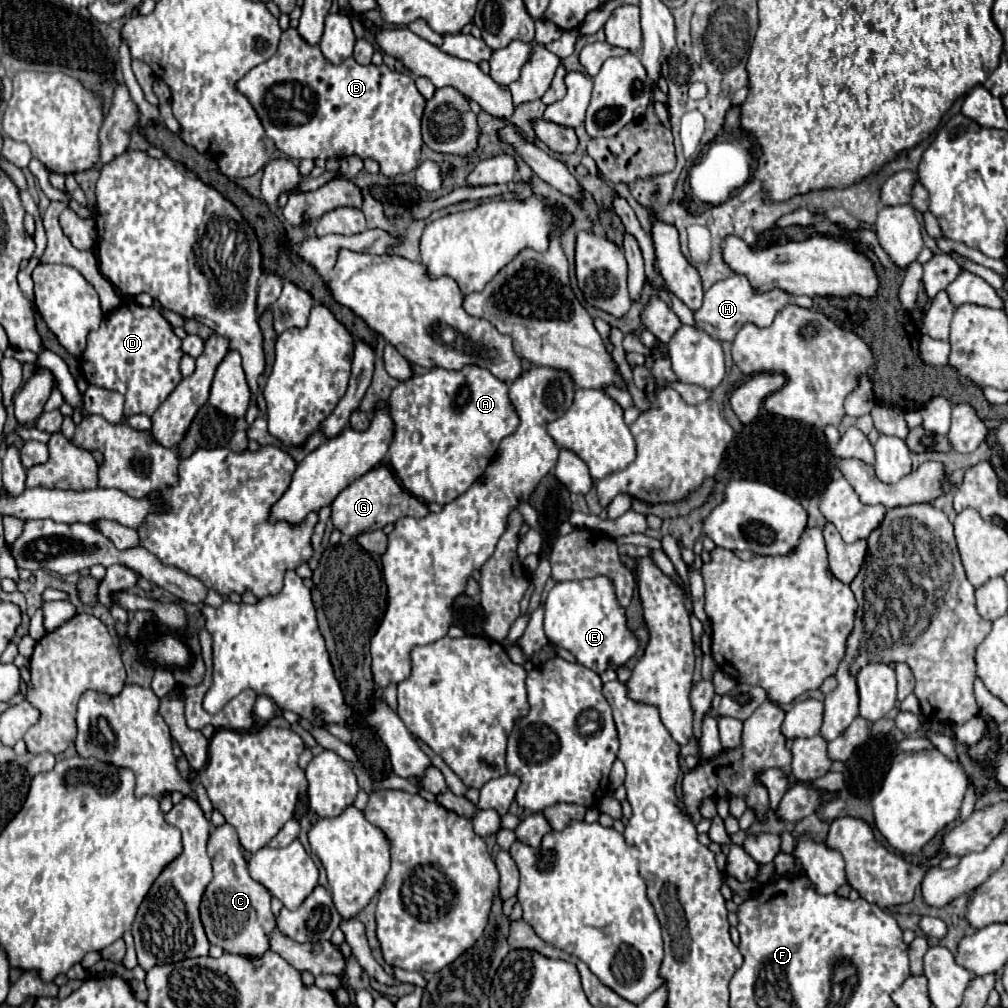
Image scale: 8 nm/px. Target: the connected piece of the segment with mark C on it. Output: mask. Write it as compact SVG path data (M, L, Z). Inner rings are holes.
M224 823L210 833L208 855L212 859L214 877L204 891L200 903L200 919L210 945L218 945L226 953L262 957L270 949L268 933L272 933L272 929L276 927L276 917L270 911L272 895L266 887L256 883L248 875L248 867L240 851L240 841L232 825Z

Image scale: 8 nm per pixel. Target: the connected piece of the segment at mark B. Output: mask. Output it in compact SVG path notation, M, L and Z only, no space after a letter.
M288 27L282 33L276 55L254 67L236 83L236 87L250 99L266 129L266 135L290 159L342 159L348 155L358 155L362 159L370 157L380 163L380 171L386 177L408 173L418 165L422 147L420 119L426 101L418 93L410 75L390 71L386 65L362 67L352 57L340 65L332 65L324 59L318 47L310 47L296 29Z

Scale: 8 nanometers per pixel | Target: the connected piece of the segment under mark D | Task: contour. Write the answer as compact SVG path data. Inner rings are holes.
M124 303L104 317L100 327L88 335L88 347L80 359L84 379L124 395L124 415L152 415L182 381L180 339L170 321L156 307Z

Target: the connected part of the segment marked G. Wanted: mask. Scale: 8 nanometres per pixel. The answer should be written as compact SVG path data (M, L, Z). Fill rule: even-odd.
M378 465L370 469L366 475L350 483L332 503L332 523L348 537L356 537L366 531L382 529L388 523L394 523L400 517L424 517L428 513L426 503L416 499L412 493L400 487L396 477L386 465Z

